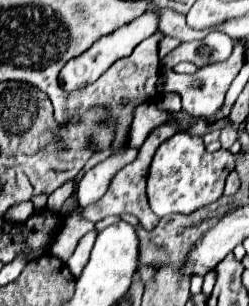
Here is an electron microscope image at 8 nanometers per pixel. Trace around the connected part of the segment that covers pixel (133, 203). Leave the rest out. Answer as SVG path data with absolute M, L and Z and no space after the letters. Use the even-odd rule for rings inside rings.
M165 122L165 124L157 126L157 128L147 136L147 140L143 142L143 146L139 148L137 158L135 158L131 164L127 164L123 170L119 170L119 172L115 174L115 178L111 180L111 186L109 186L107 194L105 194L101 200L97 200L95 204L87 206L87 208L83 210L83 216L85 216L87 220L91 220L91 222L99 222L99 220L103 220L105 216L113 216L113 214L133 214L133 216L139 218L139 222L141 222L147 230L151 230L151 228L159 222L159 218L157 218L155 212L149 208L149 200L147 200L147 196L145 196L145 180L147 180L145 174L147 174L147 170L149 170L149 164L151 164L151 160L153 160L153 156L155 156L155 150L159 148L159 144L161 144L163 140L167 140L169 136L177 134L177 132L179 132L179 128L177 128L175 124L171 124L171 122Z

